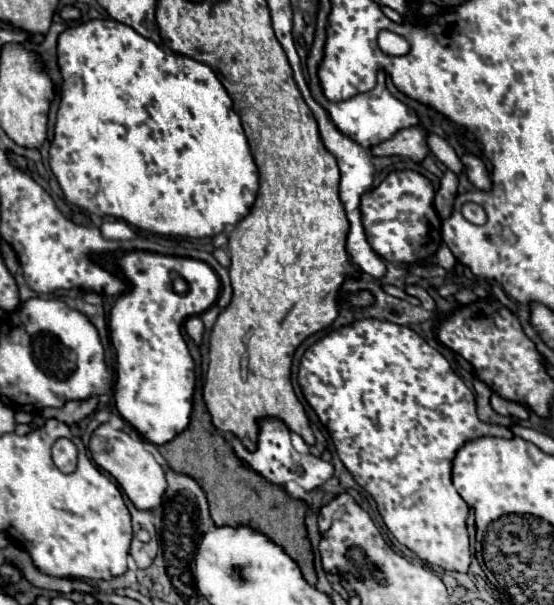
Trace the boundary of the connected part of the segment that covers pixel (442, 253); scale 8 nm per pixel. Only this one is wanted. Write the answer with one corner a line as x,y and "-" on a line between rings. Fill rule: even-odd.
445,244
437,250
435,258
437,258
437,264
439,264
439,266
443,266
447,272
453,272
453,270
455,270
457,260
455,260
455,256
451,254
451,250
449,250

